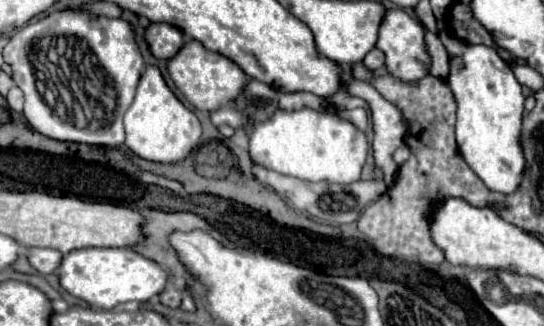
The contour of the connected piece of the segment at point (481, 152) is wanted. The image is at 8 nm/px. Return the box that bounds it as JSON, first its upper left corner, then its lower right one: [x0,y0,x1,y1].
[439,33,525,193]

